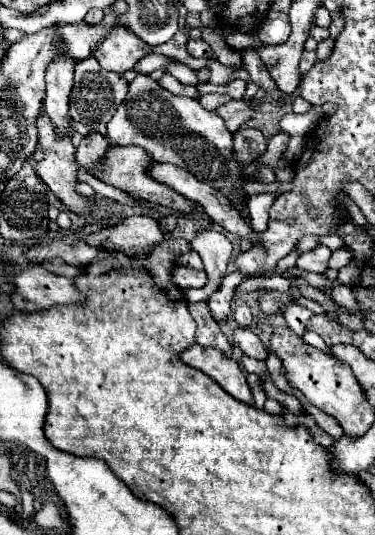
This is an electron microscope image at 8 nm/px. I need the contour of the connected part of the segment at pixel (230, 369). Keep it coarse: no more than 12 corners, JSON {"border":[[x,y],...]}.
{"border":[[200,344],[180,360],[214,378],[230,396],[254,402],[240,364]]}

